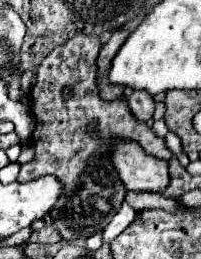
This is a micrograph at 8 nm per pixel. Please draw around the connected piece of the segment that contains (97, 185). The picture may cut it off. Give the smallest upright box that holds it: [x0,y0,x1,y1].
[19,36,171,240]

